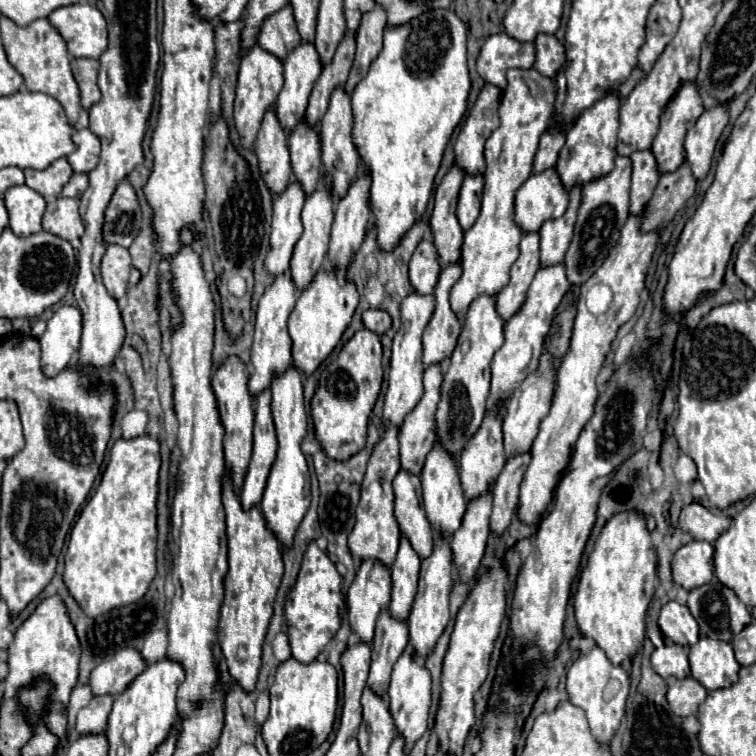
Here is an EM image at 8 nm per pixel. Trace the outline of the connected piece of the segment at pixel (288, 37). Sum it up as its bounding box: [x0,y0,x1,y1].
[258,4,300,58]

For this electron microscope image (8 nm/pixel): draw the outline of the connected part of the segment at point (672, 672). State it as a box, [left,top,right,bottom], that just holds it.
[652,642,690,678]

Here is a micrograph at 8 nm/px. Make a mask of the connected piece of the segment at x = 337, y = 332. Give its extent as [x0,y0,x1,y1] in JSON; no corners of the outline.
[288,268,360,374]

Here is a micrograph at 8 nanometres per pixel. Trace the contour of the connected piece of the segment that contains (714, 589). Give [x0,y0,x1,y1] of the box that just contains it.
[688,580,752,642]

